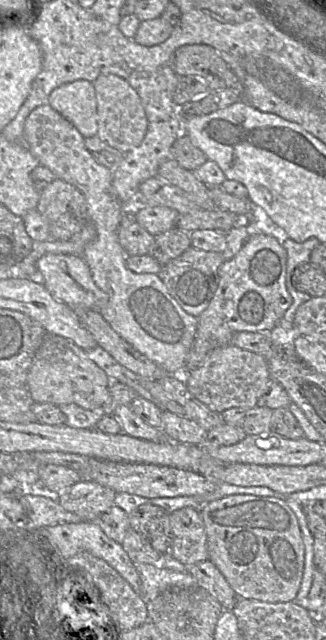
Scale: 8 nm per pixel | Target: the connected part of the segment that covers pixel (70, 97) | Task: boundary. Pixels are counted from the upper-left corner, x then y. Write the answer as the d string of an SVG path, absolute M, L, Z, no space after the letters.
M76 80L55 88L48 105L71 122L84 138L97 136L97 100L92 82Z

